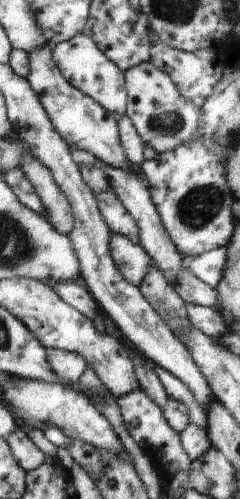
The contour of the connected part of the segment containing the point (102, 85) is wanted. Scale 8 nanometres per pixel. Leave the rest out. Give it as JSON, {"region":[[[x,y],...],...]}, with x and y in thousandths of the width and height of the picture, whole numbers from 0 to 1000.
{"region":[[[350,66],[308,70],[292,80],[217,92],[217,116],[300,172],[396,198],[488,240],[521,230],[529,184],[517,146],[413,98],[396,78],[375,78]]]}

